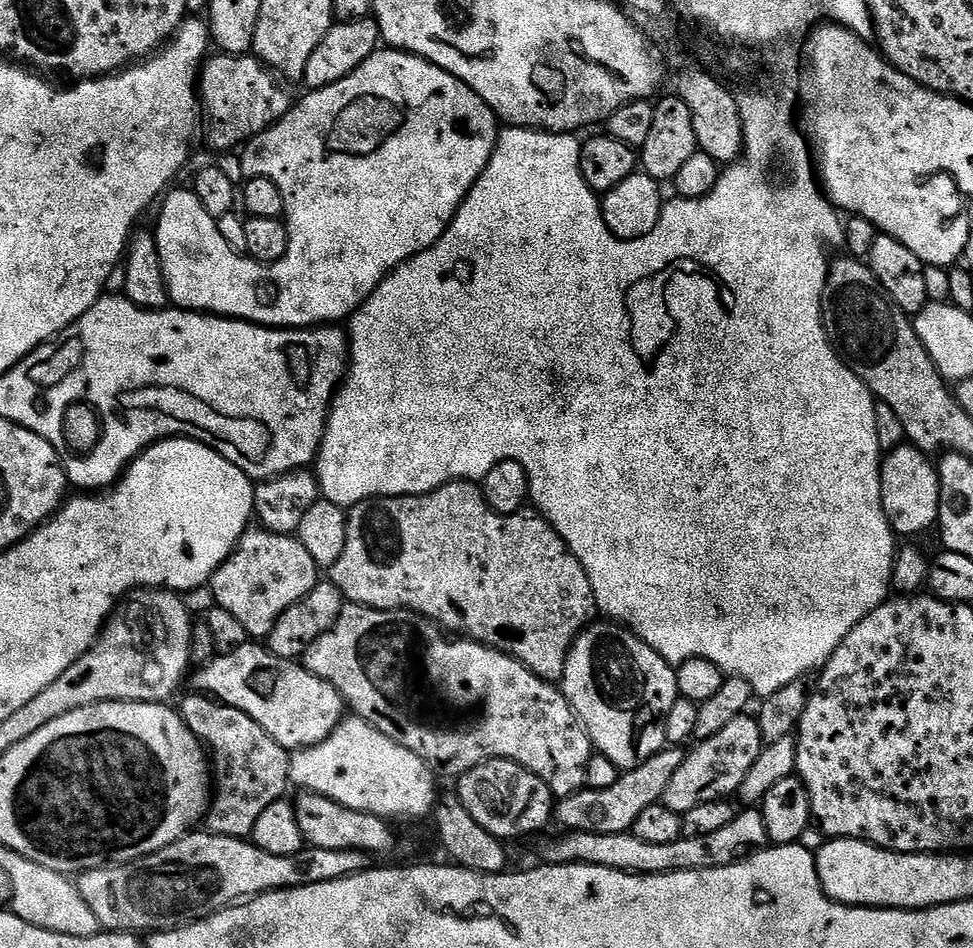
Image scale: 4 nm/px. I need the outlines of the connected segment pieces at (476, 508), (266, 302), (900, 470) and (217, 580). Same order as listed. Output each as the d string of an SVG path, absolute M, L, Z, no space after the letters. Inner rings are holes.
M451 480L449 484L444 484L441 488L421 496L376 496L372 500L358 502L353 508L347 509L347 513L346 550L342 550L342 558L338 558L338 562L334 562L334 566L330 569L330 582L338 586L345 601L364 604L367 608L405 608L408 612L416 612L433 620L449 633L476 640L480 644L488 644L512 656L543 680L563 681L568 652L577 636L593 619L592 612L594 613L596 608L596 600L594 590L590 586L590 578L586 578L586 570L582 570L578 558L569 552L566 542L545 516L535 510L521 510L503 516L486 502L483 487L470 480Z
M391 46L377 50L373 56L366 58L366 62L362 62L358 70L342 78L342 82L334 82L334 86L318 88L304 95L308 96L302 97L301 100L299 97L283 118L268 127L265 132L258 133L243 149L243 152L245 151L243 175L270 178L276 183L278 190L282 190L283 219L288 225L290 234L290 246L286 254L273 264L259 264L244 252L236 252L230 246L230 242L222 238L216 225L217 217L206 214L206 206L198 202L195 192L187 187L180 188L177 192L169 191L163 197L164 205L162 205L163 200L159 205L160 217L156 220L154 235L158 256L161 259L161 272L173 305L193 312L226 316L230 320L247 320L250 324L262 324L265 328L285 330L332 326L337 322L347 321L352 313L362 306L362 302L370 298L372 291L384 281L393 268L405 264L409 258L434 246L438 238L442 238L442 234L448 229L460 209L461 202L470 194L474 182L478 182L482 170L486 170L502 131L502 124L496 112L489 104L482 102L482 98L478 98L478 94L474 94L474 90L466 86L466 82L454 78L454 74L434 66L429 60L423 60L421 56L413 56L410 52L401 52Z
M899 444L880 461L880 497L889 526L897 537L935 529L940 518L940 474L933 457L913 444Z
M259 526L249 527L236 548L212 575L210 589L215 607L226 610L246 626L249 637L267 638L274 622L294 602L306 598L318 582L318 569L306 546L295 536L268 532Z

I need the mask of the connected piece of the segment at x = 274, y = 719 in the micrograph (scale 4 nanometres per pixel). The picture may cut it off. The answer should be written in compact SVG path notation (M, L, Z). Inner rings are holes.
M249 642L238 650L217 655L209 664L197 667L191 673L190 684L191 680L197 693L211 694L221 704L229 704L250 714L250 718L254 718L254 722L258 722L258 726L262 726L262 730L266 730L270 738L274 738L289 750L299 750L322 743L346 716L344 698L338 689L330 686L330 682L308 671L303 663L278 658L260 642Z

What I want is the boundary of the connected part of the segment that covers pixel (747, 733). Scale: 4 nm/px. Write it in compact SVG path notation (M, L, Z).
M745 714L734 718L734 722L728 723L722 731L714 734L714 738L699 741L695 745L697 748L685 755L682 766L678 766L674 778L670 778L670 783L666 785L663 804L670 810L683 814L694 810L694 806L702 802L735 797L742 786L742 778L746 778L750 766L754 766L764 745L762 730L758 730L755 715Z

